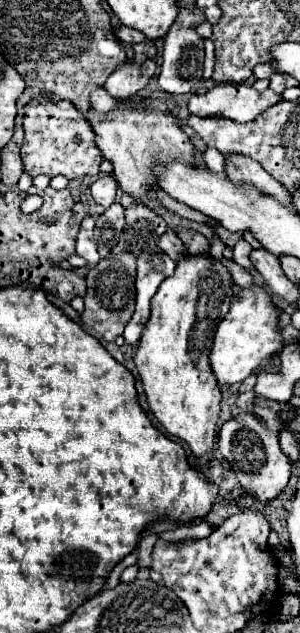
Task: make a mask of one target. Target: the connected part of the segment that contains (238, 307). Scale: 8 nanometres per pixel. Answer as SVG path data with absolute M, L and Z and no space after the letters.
M254 283L248 289L240 289L238 297L234 297L232 301L228 315L218 325L214 347L210 353L210 363L220 385L242 383L256 367L272 365L272 357L278 355L284 347L278 317L280 315L276 311L276 305L272 303L272 297L264 287Z

